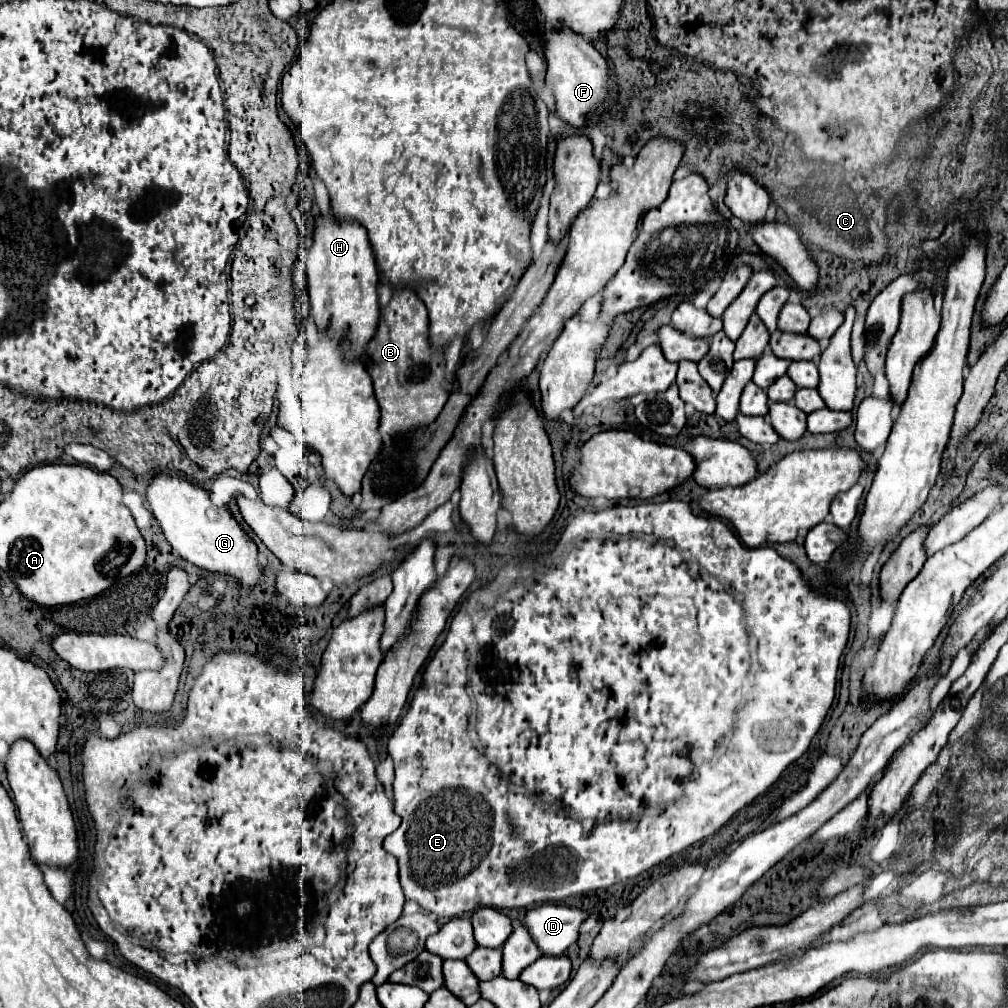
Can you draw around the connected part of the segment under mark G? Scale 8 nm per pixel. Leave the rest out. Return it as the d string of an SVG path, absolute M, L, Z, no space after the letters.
M156 473L150 477L146 487L146 503L158 521L164 537L172 549L192 565L198 565L210 573L222 573L236 577L242 585L256 585L260 581L258 551L254 541L242 531L238 521L230 515L228 509L216 507L208 491L168 473Z

